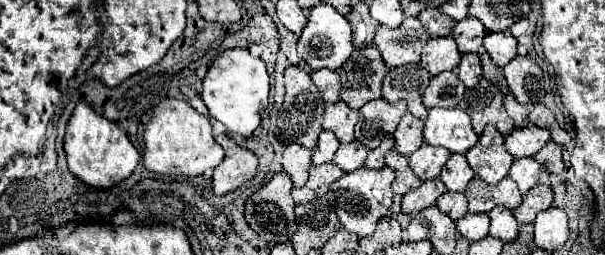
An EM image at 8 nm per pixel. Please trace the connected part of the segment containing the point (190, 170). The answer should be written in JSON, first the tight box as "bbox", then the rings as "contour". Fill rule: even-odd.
{"bbox":[138,99,224,177],"contour":[[[166,99],[144,115],[144,123],[140,125],[138,143],[142,147],[142,161],[148,171],[162,175],[184,175],[198,177],[210,175],[214,167],[224,161],[222,147],[212,137],[212,127],[208,117],[198,113],[186,101]]]}

